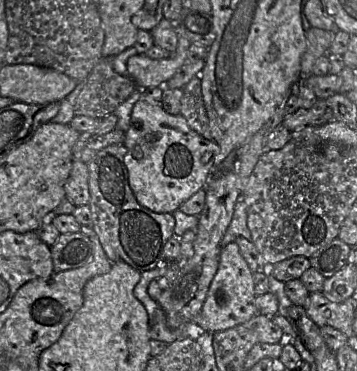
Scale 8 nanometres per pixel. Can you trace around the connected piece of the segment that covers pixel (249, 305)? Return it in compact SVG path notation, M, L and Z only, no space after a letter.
M230 242L221 249L218 270L210 284L201 312L192 324L204 331L218 332L249 321L258 314L255 305L254 273L240 253L236 242Z

